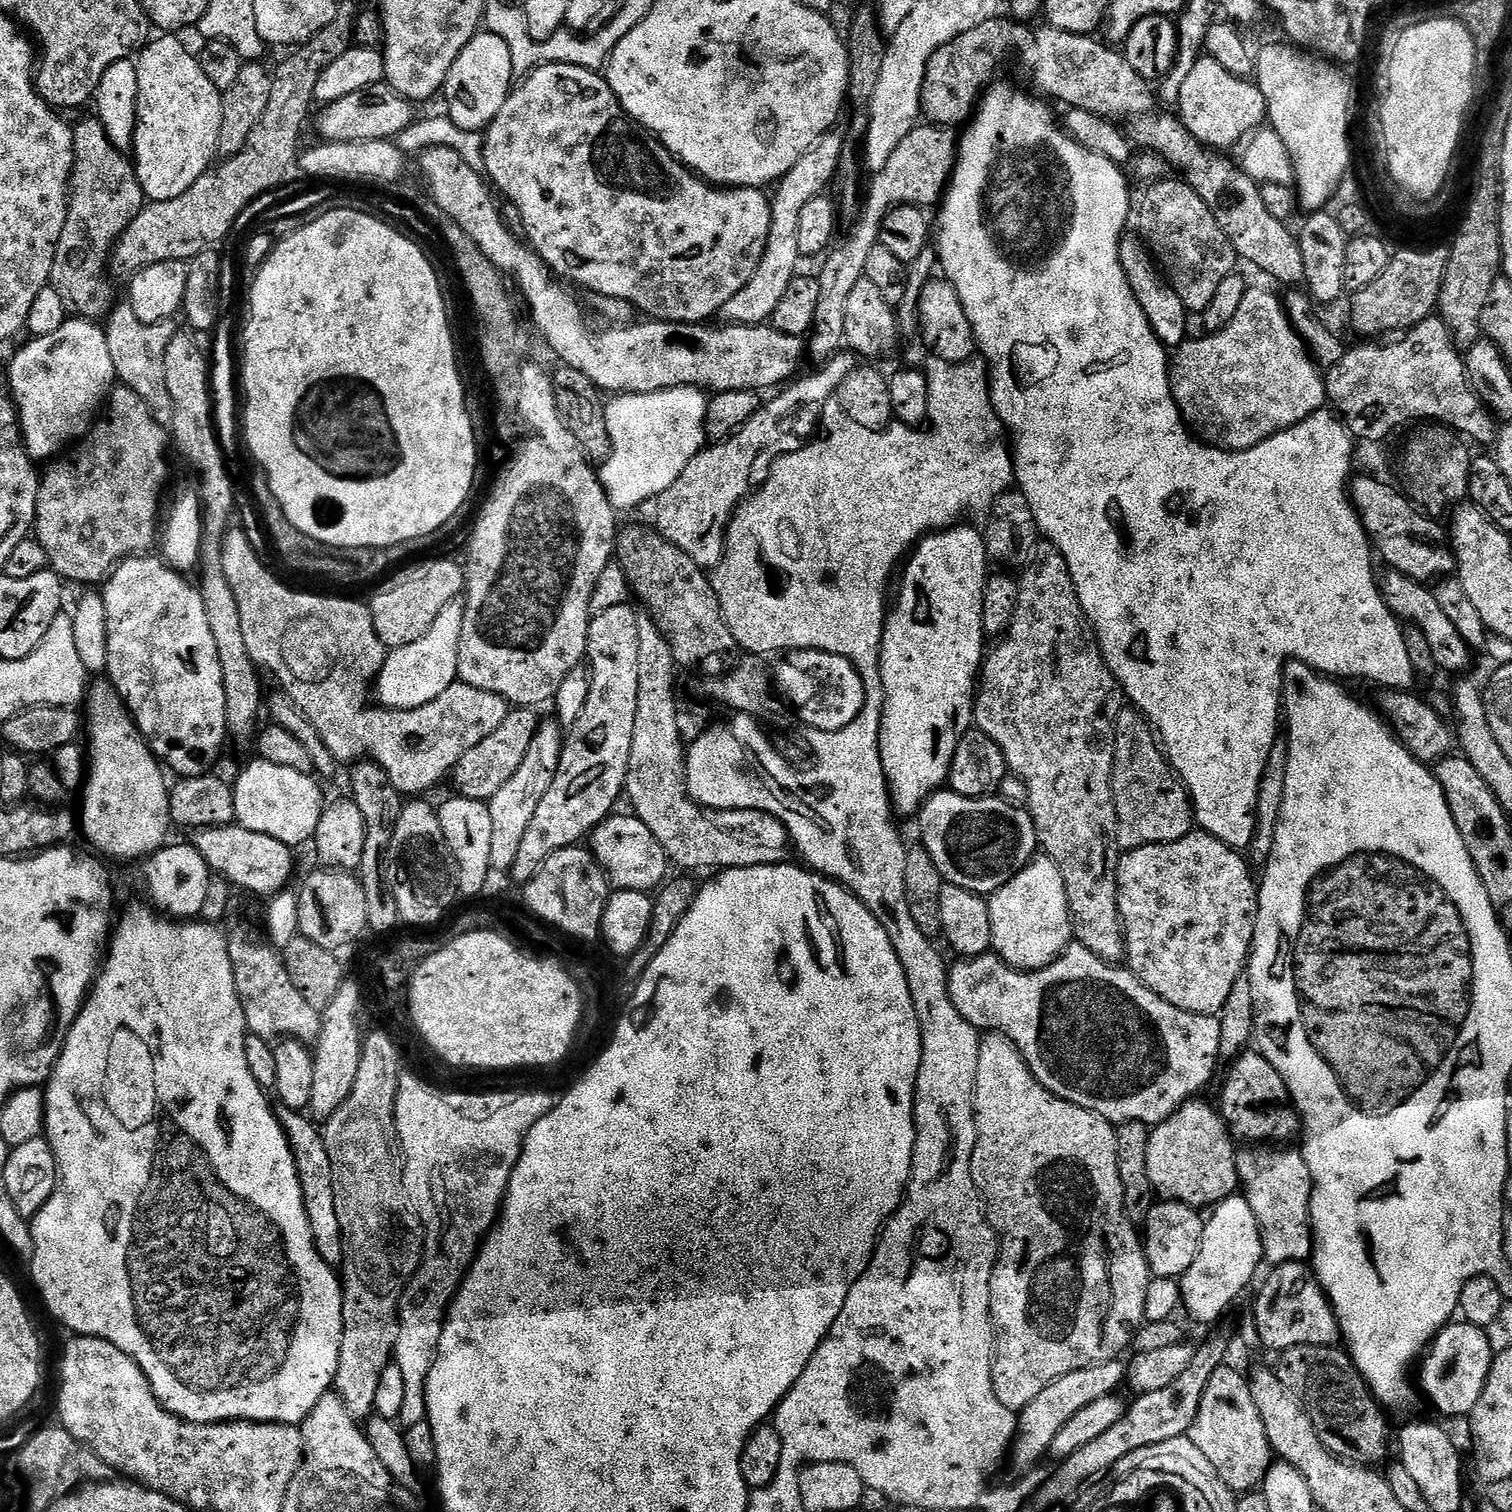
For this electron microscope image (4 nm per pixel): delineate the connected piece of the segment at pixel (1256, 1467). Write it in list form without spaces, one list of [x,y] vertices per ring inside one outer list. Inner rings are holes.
[[[1231,1366],[1214,1370],[1206,1386],[1206,1394],[1202,1394],[1198,1418],[1190,1437],[1212,1465],[1218,1480],[1233,1488],[1236,1494],[1259,1489],[1274,1463],[1274,1453],[1266,1438],[1266,1426],[1262,1426],[1262,1414],[1258,1414],[1258,1406],[1254,1406],[1254,1398],[1250,1394],[1248,1376],[1235,1372]]]

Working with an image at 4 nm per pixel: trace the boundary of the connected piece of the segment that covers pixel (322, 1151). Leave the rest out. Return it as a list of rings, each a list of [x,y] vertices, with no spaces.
[[[277,1103],[274,1108],[278,1122],[288,1139],[290,1150],[294,1154],[296,1169],[300,1175],[302,1196],[306,1206],[306,1218],[314,1246],[322,1258],[334,1269],[339,1269],[344,1262],[344,1235],[342,1222],[338,1222],[338,1209],[334,1207],[334,1166],[330,1166],[330,1154],[326,1154],[326,1142],[317,1121],[309,1118],[303,1111],[288,1109]]]

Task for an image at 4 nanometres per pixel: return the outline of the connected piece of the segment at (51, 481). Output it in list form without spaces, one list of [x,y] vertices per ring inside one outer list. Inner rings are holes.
[[[116,386],[108,394],[102,415],[79,443],[53,459],[45,467],[48,469],[43,469],[36,503],[34,539],[42,542],[51,571],[61,581],[88,584],[84,586],[103,585],[120,561],[128,556],[151,553],[155,544],[157,547],[158,521],[162,516],[160,495],[168,484],[168,446],[170,448],[169,429],[156,421],[148,403],[134,390]]]

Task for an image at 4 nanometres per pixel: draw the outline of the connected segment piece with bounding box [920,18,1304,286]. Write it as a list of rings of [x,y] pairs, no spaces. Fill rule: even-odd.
[[[997,18],[990,22],[982,22],[974,26],[974,30],[966,30],[966,34],[958,34],[958,38],[950,38],[946,46],[938,46],[934,50],[934,58],[926,66],[926,78],[922,82],[922,98],[920,99],[920,111],[923,119],[929,124],[938,124],[941,128],[957,129],[971,121],[986,89],[997,79],[996,71],[1011,58],[1016,52],[1016,60],[1020,63],[1022,71],[1028,75],[1028,80],[1037,88],[1035,91],[1041,97],[1049,101],[1057,100],[1068,108],[1081,108],[1090,110],[1099,116],[1106,116],[1117,122],[1121,122],[1126,129],[1126,135],[1137,149],[1155,154],[1164,161],[1165,165],[1177,168],[1179,175],[1190,185],[1210,206],[1210,214],[1214,214],[1218,226],[1222,226],[1222,234],[1230,238],[1230,246],[1234,246],[1237,257],[1248,264],[1253,264],[1260,272],[1265,272],[1272,280],[1280,284],[1292,284],[1288,286],[1300,286],[1304,284],[1304,267],[1302,266],[1302,250],[1295,231],[1288,229],[1289,225],[1283,220],[1274,218],[1266,211],[1262,202],[1260,185],[1251,180],[1245,174],[1243,167],[1232,160],[1227,160],[1227,155],[1207,147],[1199,141],[1183,125],[1179,115],[1175,111],[1165,110],[1163,107],[1156,108],[1158,96],[1153,85],[1130,66],[1130,62],[1124,56],[1123,51],[1116,52],[1103,39],[1095,40],[1095,35],[1070,34],[1066,30],[1049,28],[1027,28],[1027,23],[1017,22],[1015,19]]]

